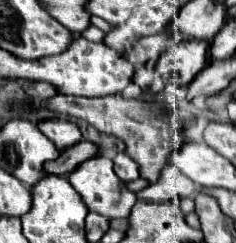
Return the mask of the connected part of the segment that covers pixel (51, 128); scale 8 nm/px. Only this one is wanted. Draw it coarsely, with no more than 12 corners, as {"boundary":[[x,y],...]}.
{"boundary":[[62,118],[38,122],[42,134],[58,150],[70,148],[82,138],[74,122]]}

